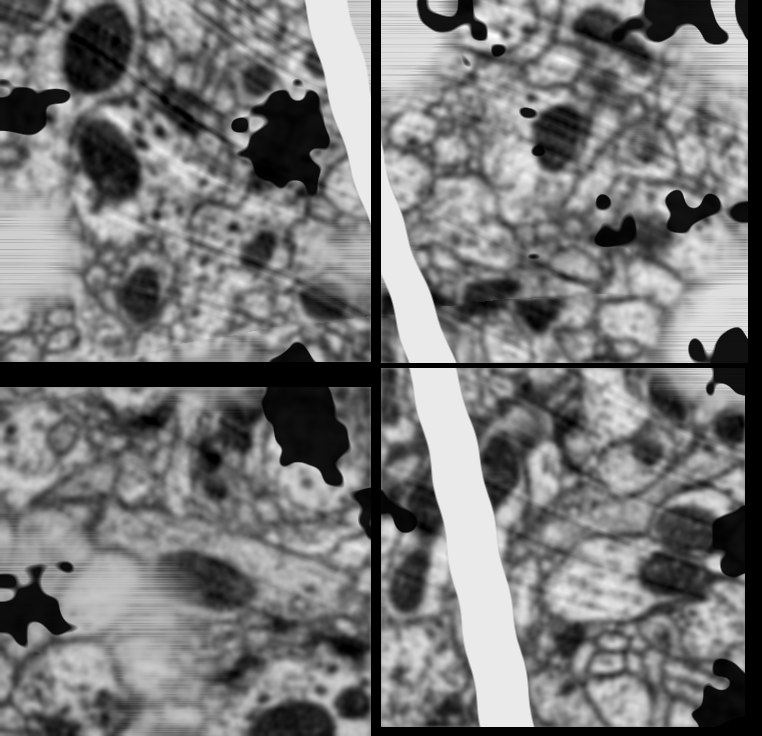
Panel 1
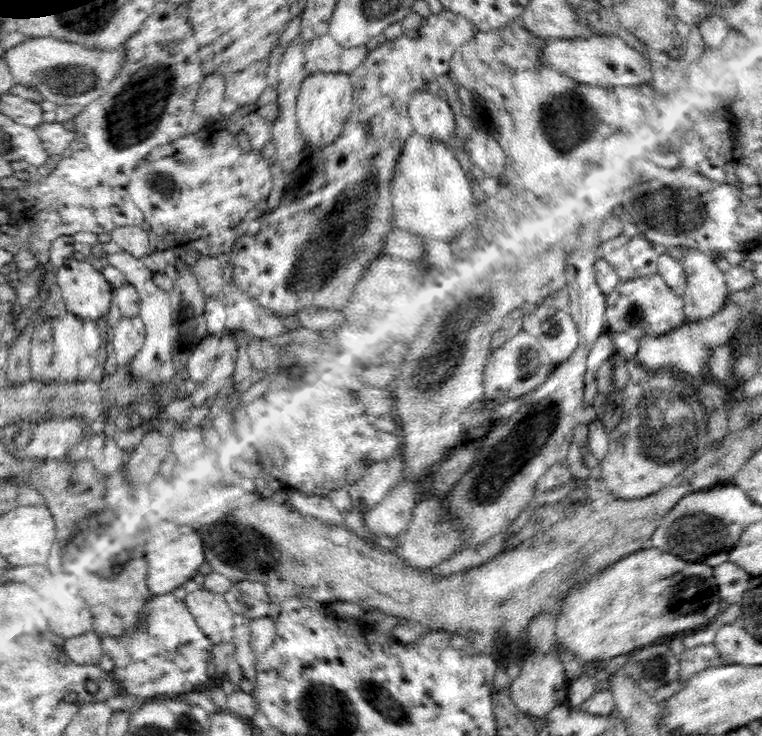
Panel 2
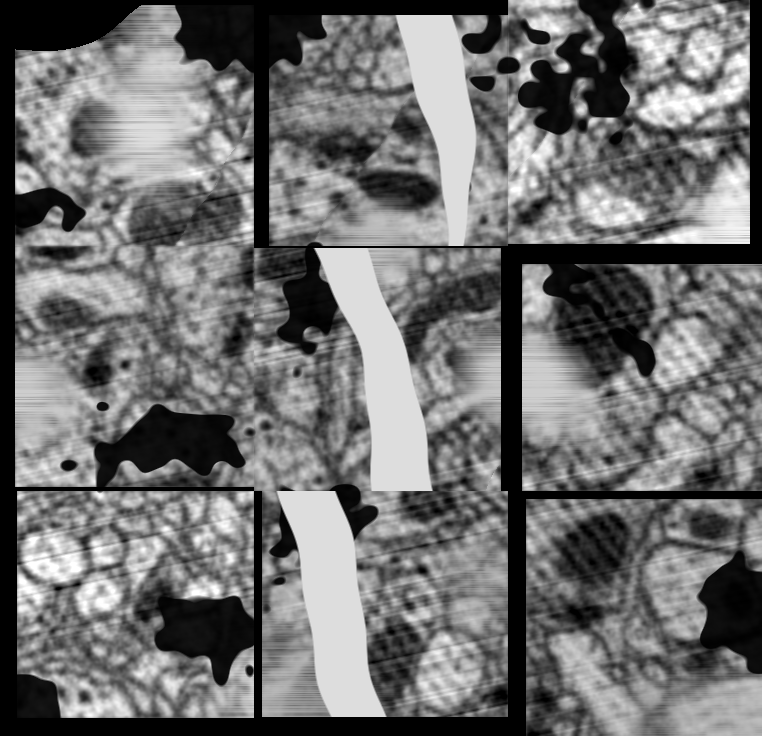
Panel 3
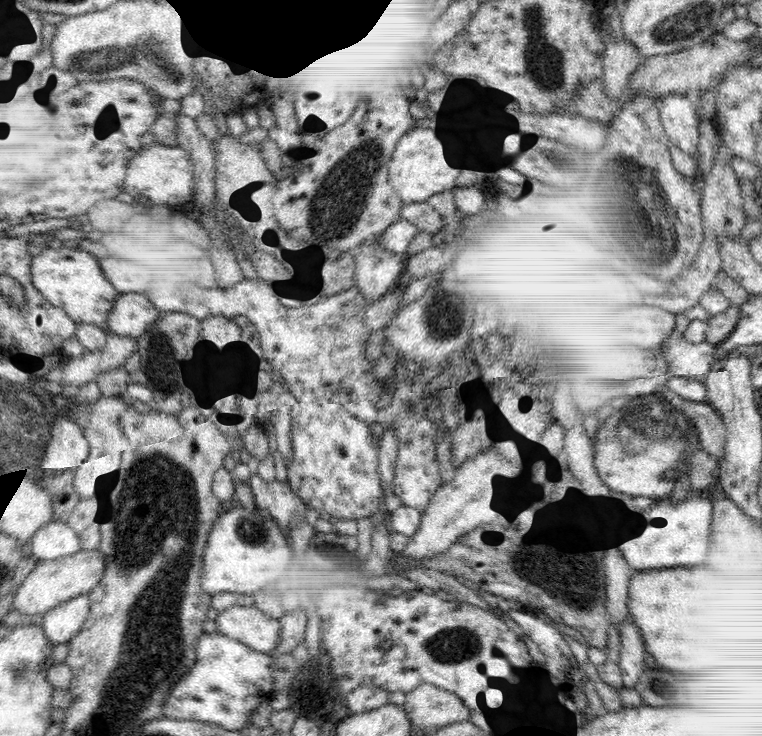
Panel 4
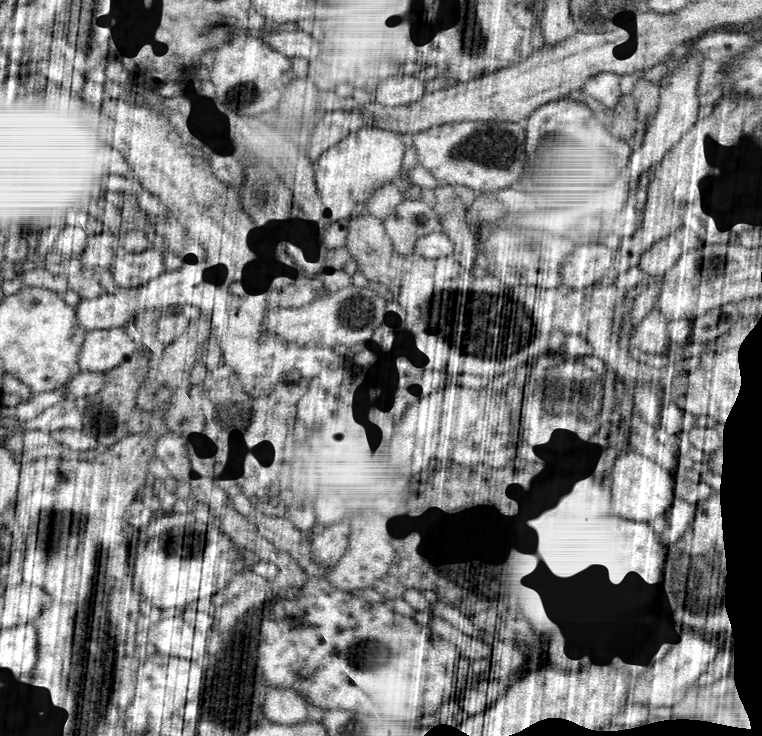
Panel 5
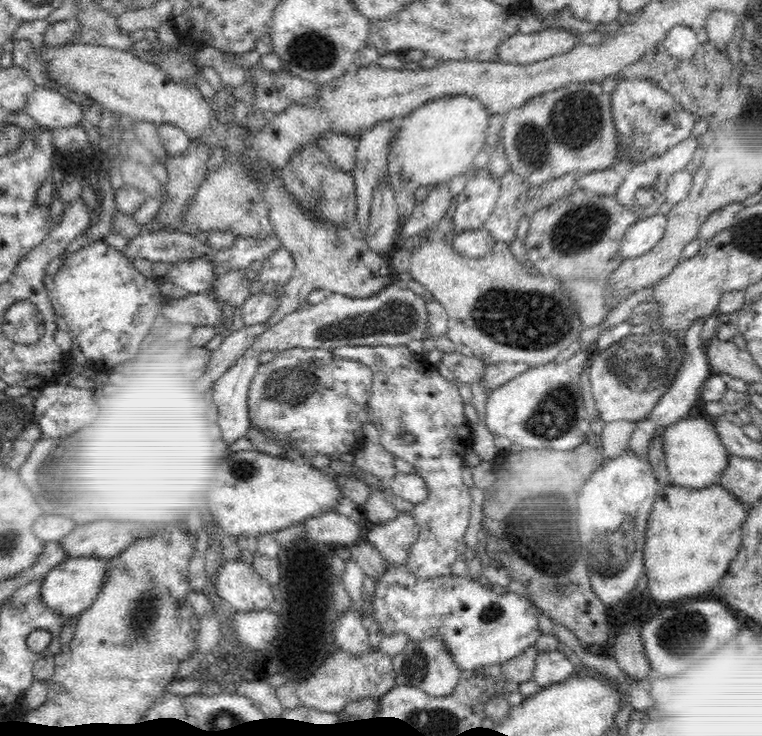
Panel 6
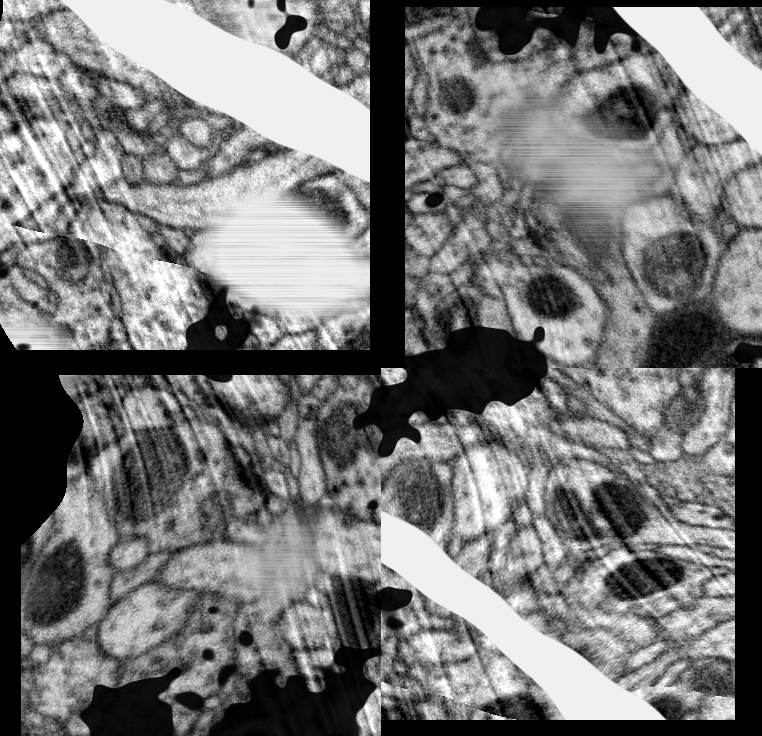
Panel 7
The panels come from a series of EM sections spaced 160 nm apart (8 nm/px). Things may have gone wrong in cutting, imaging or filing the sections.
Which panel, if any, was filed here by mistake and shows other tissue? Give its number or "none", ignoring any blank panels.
none

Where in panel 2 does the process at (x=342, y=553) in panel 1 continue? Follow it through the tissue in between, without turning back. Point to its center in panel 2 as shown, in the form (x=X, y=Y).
(x=386, y=520)

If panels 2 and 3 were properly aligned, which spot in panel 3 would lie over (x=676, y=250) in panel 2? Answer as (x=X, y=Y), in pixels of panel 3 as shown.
(x=672, y=5)

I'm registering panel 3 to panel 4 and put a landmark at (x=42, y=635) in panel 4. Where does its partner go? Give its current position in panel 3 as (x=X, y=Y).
(x=526, y=437)

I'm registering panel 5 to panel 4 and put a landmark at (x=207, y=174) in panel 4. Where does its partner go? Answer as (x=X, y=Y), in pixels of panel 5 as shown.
(x=135, y=164)

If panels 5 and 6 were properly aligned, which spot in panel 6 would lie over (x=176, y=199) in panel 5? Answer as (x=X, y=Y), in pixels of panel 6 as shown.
(x=246, y=186)

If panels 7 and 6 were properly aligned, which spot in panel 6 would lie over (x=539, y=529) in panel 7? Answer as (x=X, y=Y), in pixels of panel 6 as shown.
(x=501, y=160)

